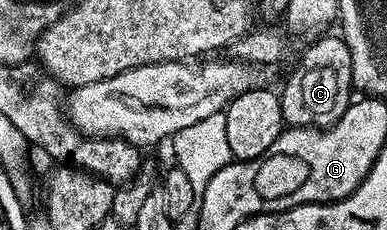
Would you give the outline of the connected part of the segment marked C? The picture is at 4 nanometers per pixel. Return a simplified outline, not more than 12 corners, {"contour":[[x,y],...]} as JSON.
{"contour":[[318,36],[280,90],[287,127],[335,126],[352,101],[345,38]]}

